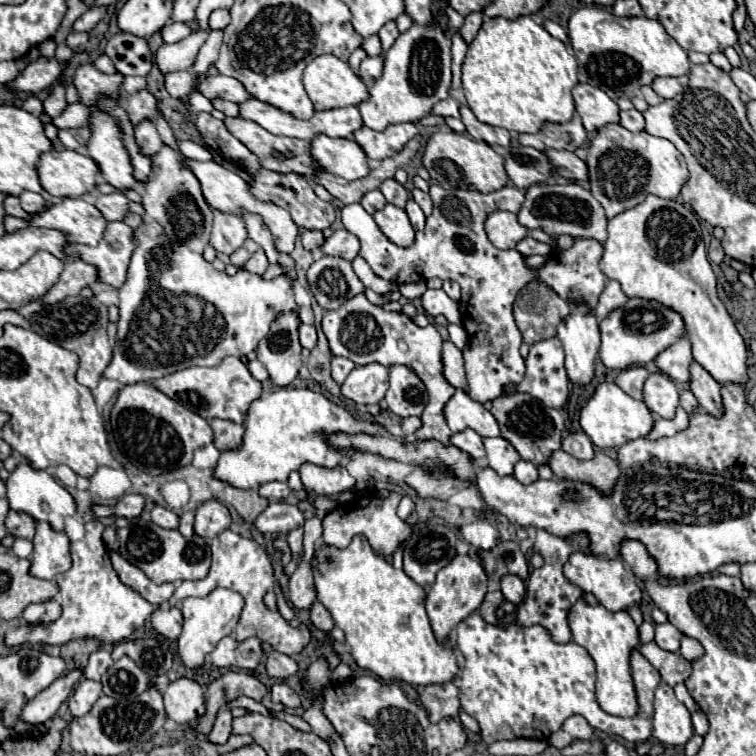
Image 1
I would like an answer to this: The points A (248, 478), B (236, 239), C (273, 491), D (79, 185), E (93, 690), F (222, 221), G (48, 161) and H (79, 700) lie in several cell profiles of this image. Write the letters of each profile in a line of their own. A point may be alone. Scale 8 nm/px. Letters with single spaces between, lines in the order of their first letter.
A
B F
C
D G
E H

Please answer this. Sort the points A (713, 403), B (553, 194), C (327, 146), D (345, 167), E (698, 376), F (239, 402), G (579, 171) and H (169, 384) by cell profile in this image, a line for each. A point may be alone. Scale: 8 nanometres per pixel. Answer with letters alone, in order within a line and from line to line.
A E
B
C D
F H
G

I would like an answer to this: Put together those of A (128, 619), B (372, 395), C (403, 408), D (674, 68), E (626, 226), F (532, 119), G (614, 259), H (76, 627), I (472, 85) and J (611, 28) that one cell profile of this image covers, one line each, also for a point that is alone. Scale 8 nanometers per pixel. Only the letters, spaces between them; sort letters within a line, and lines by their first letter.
A H
B
C
D J
E G
F I

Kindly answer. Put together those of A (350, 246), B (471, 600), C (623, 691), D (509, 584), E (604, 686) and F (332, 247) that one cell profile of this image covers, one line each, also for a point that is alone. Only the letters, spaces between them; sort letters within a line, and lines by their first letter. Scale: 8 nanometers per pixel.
A F
B
C E
D

